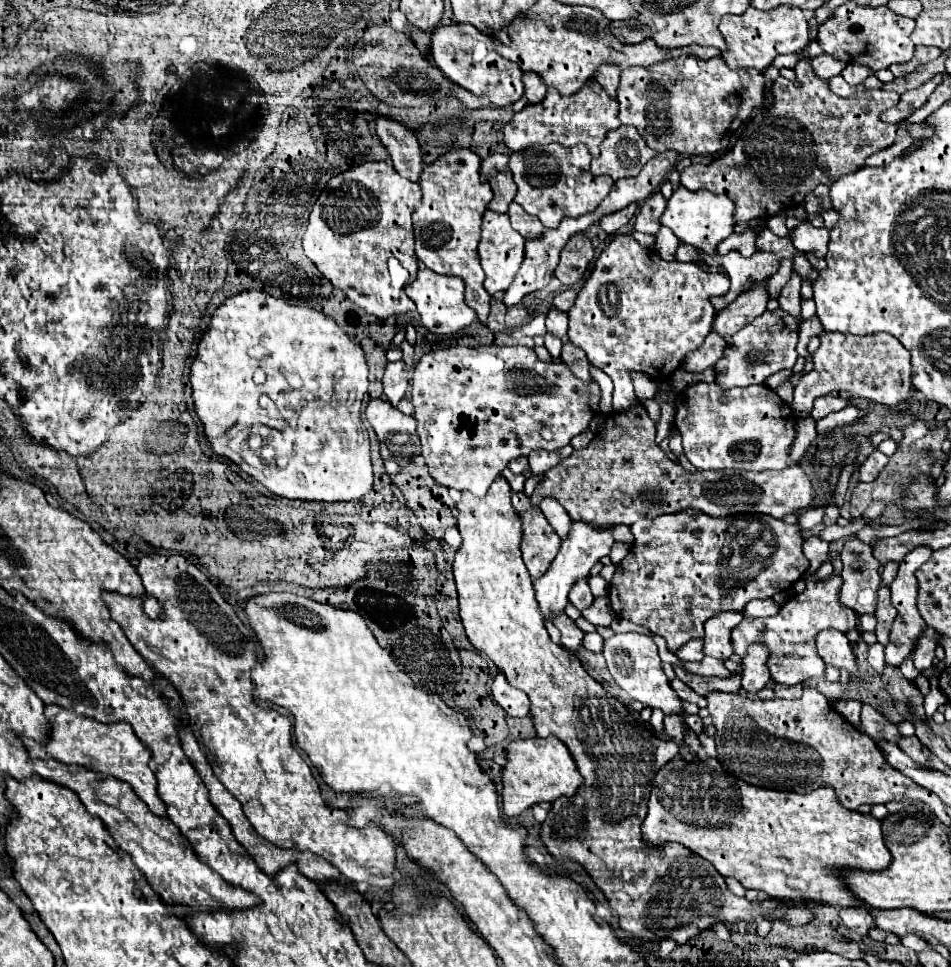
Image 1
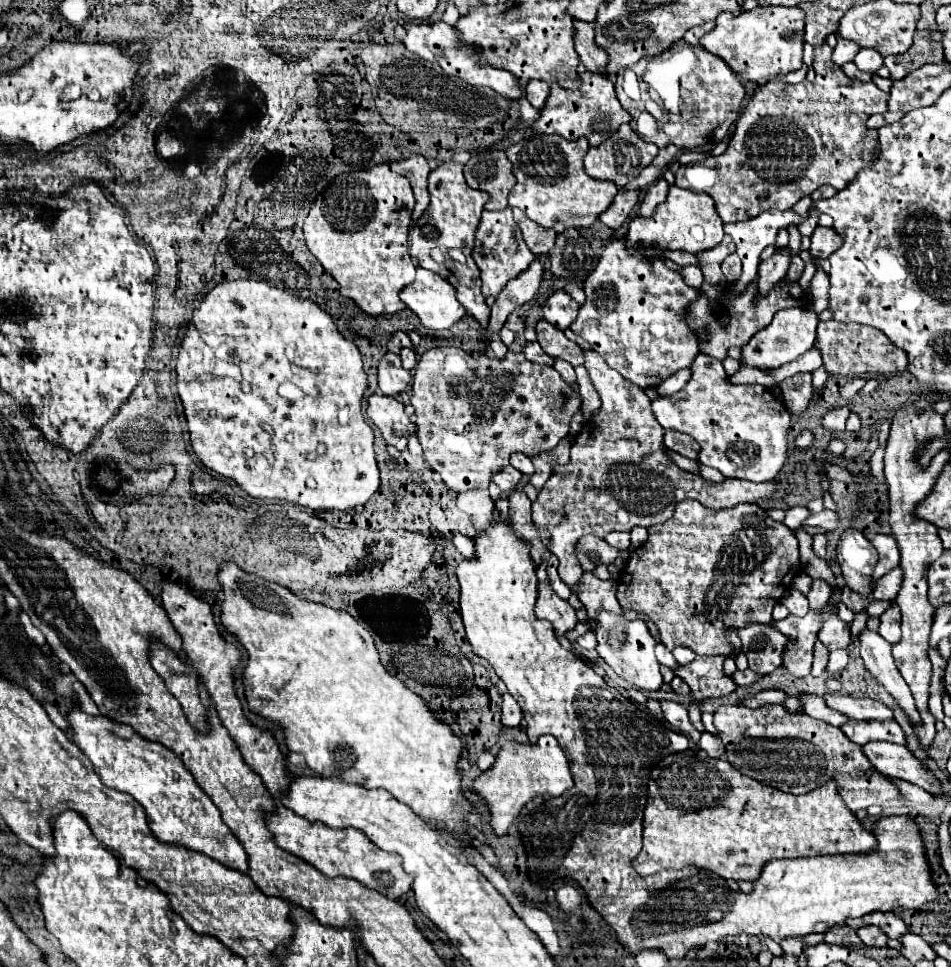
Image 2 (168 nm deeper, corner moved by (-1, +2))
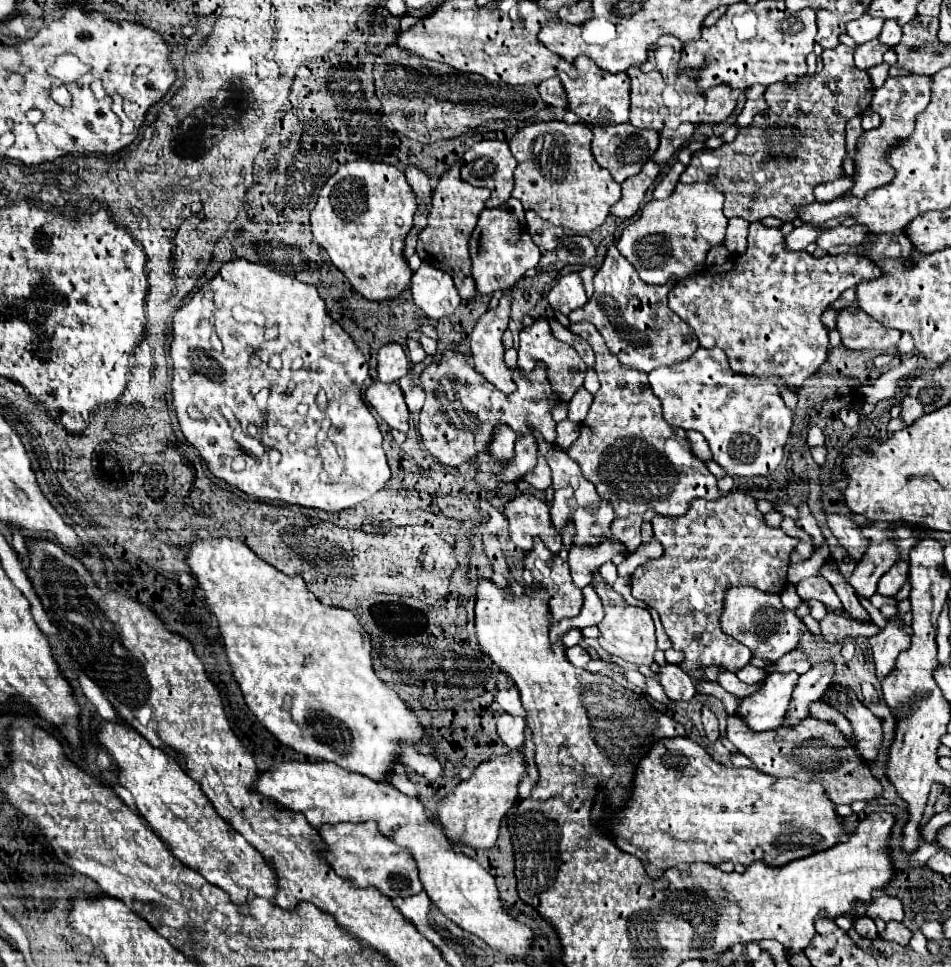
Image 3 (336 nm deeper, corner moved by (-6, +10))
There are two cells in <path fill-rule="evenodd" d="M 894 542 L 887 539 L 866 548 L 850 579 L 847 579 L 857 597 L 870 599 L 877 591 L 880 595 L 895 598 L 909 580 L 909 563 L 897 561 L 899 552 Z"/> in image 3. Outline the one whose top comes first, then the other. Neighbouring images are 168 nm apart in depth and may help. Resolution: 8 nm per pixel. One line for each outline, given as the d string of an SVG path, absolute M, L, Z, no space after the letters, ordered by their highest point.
M887 539L866 548L850 579L847 579L857 597L870 599L877 591L879 579L896 564L899 552L894 542L892 539Z
M897 561L891 569L879 579L877 592L886 597L895 598L902 585L909 580L909 563Z

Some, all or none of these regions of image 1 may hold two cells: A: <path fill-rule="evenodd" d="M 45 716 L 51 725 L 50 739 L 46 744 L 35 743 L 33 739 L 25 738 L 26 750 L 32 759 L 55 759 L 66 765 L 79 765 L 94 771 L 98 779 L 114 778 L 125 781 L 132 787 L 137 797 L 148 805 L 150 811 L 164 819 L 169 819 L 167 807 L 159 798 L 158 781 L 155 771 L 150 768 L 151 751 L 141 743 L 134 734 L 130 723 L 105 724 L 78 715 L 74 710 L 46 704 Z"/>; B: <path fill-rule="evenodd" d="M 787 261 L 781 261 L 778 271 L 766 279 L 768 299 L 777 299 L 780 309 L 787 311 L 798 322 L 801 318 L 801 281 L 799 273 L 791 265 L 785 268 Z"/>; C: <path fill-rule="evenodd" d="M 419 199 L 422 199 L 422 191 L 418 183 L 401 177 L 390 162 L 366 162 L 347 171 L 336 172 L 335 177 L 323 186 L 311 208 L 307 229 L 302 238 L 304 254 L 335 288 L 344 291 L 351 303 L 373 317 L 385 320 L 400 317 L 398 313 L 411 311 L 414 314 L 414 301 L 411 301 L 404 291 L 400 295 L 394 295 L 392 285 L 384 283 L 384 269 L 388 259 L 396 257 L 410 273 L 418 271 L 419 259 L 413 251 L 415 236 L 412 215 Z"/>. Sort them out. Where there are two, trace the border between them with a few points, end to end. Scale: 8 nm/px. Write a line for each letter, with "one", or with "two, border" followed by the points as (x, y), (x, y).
A: one
B: two, border (793, 270), (779, 291), (777, 299)
C: one

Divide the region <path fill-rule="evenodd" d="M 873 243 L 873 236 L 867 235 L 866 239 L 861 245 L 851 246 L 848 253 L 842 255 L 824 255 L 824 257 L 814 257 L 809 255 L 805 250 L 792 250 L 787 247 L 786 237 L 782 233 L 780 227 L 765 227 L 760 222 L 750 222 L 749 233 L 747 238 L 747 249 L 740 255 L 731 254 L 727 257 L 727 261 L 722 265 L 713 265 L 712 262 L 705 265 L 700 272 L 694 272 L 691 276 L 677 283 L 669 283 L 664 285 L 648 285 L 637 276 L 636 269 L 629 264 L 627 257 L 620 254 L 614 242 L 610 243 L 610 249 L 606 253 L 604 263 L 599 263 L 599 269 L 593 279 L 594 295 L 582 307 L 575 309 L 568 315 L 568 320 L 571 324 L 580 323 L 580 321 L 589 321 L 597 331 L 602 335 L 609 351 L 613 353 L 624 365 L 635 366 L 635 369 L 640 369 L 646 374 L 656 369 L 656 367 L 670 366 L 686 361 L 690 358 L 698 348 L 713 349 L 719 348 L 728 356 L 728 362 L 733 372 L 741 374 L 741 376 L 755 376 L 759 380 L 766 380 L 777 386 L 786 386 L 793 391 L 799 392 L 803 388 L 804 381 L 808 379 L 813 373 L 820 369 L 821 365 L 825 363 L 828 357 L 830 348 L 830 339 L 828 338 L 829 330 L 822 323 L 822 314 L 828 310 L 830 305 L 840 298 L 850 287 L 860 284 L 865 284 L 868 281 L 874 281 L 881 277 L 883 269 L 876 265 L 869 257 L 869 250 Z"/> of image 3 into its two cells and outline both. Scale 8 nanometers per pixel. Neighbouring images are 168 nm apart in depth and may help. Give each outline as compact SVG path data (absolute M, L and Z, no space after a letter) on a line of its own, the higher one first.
M750 222L746 251L740 253L740 255L731 254L722 265L713 265L711 262L705 265L702 271L694 272L691 276L674 283L674 287L668 292L668 305L682 321L685 321L685 323L688 323L692 327L694 334L698 337L699 348L719 348L726 353L730 368L732 368L733 372L739 373L741 376L755 376L759 380L766 380L777 386L786 386L793 391L799 392L803 388L804 381L813 375L813 373L816 373L828 357L830 348L830 339L828 338L829 330L822 323L822 319L820 319L822 314L850 287L857 287L857 285L865 284L865 282L874 281L883 274L881 266L876 265L871 257L869 257L869 250L872 243L873 236L868 234L861 245L851 246L848 253L814 257L814 255L809 255L805 250L789 249L787 247L786 237L780 227L765 227L760 222Z
M614 242L610 243L604 263L599 263L593 286L594 295L582 307L570 312L568 320L571 324L589 321L594 325L620 363L635 366L635 369L647 374L656 367L686 361L699 348L698 337L692 327L682 321L668 305L668 292L674 287L674 282L664 285L644 284Z

